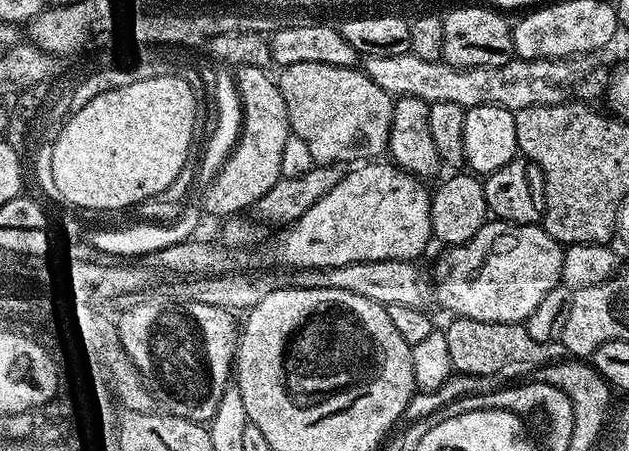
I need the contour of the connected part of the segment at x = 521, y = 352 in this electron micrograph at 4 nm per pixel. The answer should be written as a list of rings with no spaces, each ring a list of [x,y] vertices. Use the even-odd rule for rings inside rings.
[[[455,317],[453,321],[450,327],[445,327],[444,333],[448,340],[450,365],[460,374],[498,376],[501,370],[518,366],[521,362],[524,369],[534,372],[539,366],[550,365],[552,359],[562,360],[567,357],[566,348],[561,341],[548,343],[532,340],[521,322],[485,322],[459,317]]]

